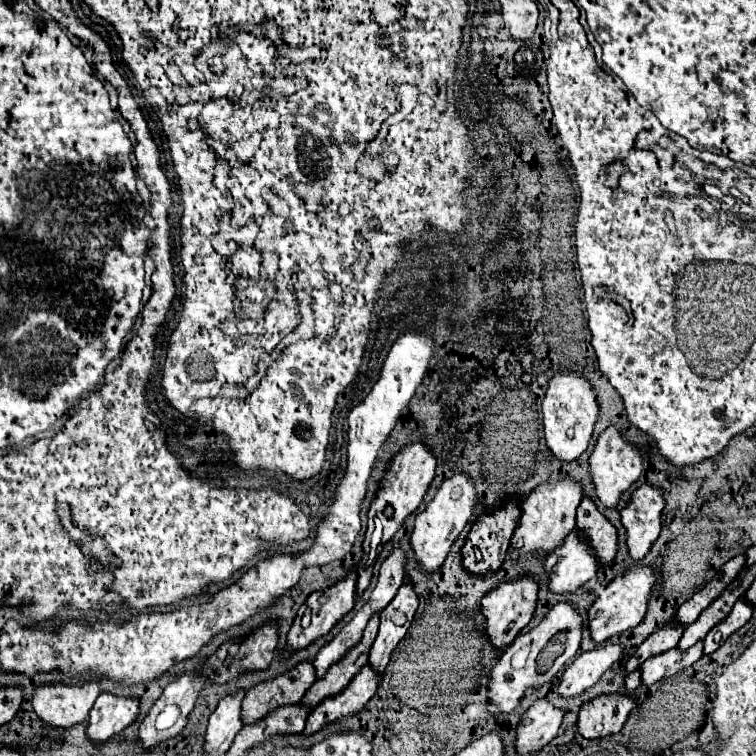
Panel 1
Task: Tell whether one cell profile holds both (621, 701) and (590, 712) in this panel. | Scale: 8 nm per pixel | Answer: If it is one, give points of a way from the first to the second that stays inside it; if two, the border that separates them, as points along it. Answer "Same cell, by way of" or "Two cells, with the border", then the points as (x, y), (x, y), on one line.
Same cell, by way of (612, 701), (605, 710)

